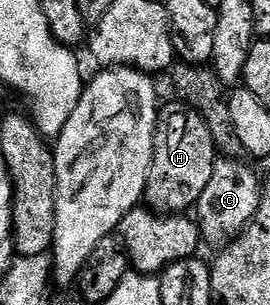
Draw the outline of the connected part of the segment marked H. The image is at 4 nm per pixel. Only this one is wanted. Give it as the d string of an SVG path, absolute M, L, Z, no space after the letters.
M180 101L172 102L166 107L164 104L157 112L157 132L153 138L153 160L145 181L144 202L150 211L155 211L158 215L180 215L196 208L199 197L203 197L203 189L207 189L207 181L211 181L213 166L219 158L219 152L213 143L207 121L203 121L203 117L199 117L199 113L193 107L188 107Z

